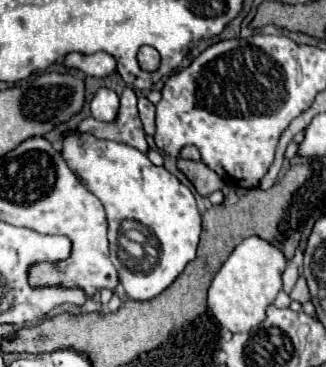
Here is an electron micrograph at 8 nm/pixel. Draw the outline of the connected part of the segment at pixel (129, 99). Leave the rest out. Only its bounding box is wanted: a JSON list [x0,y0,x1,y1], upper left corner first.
[76,86,148,154]

